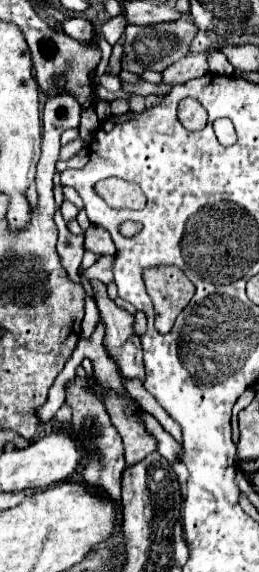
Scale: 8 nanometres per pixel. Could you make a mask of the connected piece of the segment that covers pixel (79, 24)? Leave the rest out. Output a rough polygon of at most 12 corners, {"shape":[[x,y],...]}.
{"shape":[[65,18],[61,30],[75,40],[93,38],[91,22],[83,18]]}

